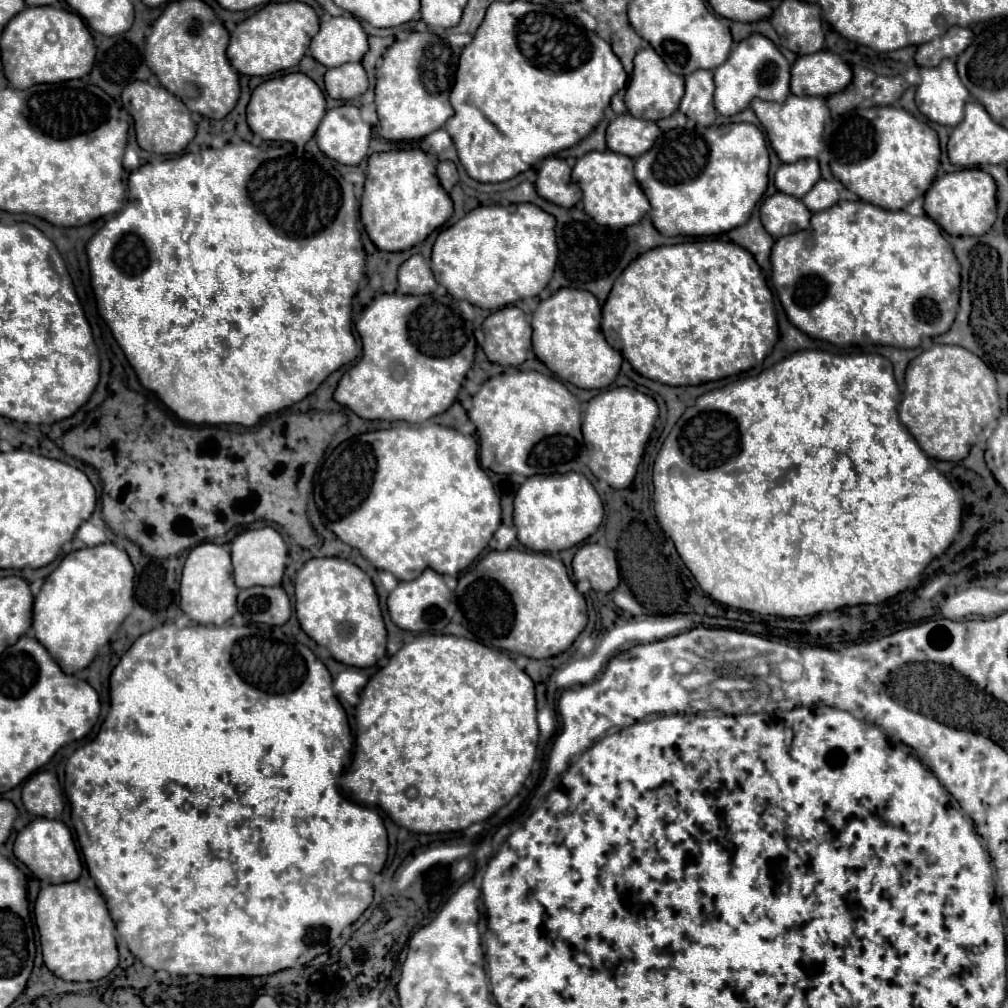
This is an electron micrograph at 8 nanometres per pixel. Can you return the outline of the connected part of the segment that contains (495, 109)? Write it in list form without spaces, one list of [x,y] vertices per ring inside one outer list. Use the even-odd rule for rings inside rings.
[[[496,1],[488,7],[474,41],[460,55],[456,83],[450,91],[454,117],[446,121],[446,131],[456,145],[462,167],[472,179],[482,183],[508,181],[528,171],[536,161],[582,141],[604,117],[612,95],[626,87],[626,79],[628,75],[612,47],[594,31],[586,31],[576,19],[552,19],[536,3]],[[468,93],[492,93],[496,101],[468,101]]]

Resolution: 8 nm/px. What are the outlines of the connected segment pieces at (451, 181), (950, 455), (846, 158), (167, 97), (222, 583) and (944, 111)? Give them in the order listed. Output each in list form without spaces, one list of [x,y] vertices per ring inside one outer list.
[[[440,161],[438,163],[438,177],[440,177],[440,183],[446,191],[450,191],[456,183],[458,183],[458,169],[452,161]]]
[[[934,345],[910,361],[898,415],[928,457],[960,461],[968,455],[978,433],[992,419],[1000,417],[996,377],[988,365],[968,349],[958,345]]]
[[[868,107],[868,109],[854,109],[842,115],[832,135],[830,153],[832,153],[830,169],[846,189],[854,191],[862,201],[890,211],[904,209],[916,197],[922,197],[932,185],[940,163],[940,145],[936,131],[926,123],[918,121],[912,113],[908,113],[902,107]]]
[[[134,81],[132,85],[124,87],[122,105],[134,119],[136,139],[144,151],[160,155],[182,153],[196,135],[196,123],[192,121],[188,107],[164,87],[152,87],[149,82]]]
[[[200,543],[196,545],[182,571],[180,581],[180,609],[200,625],[224,625],[236,613],[236,597],[238,589],[232,581],[232,559],[230,553],[216,543]]]
[[[944,59],[938,67],[922,67],[920,75],[922,83],[916,91],[918,109],[934,123],[956,127],[970,93],[964,89],[954,61]]]

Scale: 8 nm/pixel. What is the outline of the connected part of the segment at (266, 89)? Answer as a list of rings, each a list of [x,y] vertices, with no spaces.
[[[286,73],[274,79],[260,83],[252,91],[248,103],[248,125],[252,133],[260,135],[266,141],[288,141],[294,145],[304,145],[314,137],[324,113],[326,99],[322,89],[304,73]]]

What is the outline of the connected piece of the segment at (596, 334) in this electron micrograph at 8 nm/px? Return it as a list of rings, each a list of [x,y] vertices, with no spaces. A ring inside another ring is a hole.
[[[570,287],[558,289],[534,311],[532,329],[536,357],[562,381],[580,389],[606,389],[614,383],[622,365],[622,355],[606,343],[600,331],[600,303],[592,293]]]

